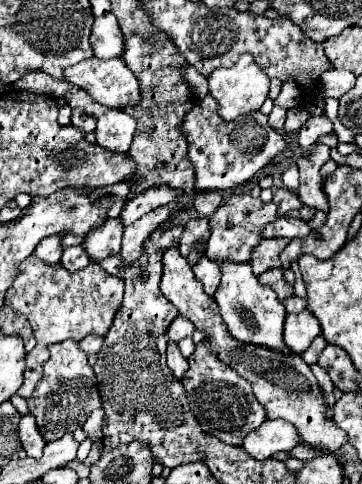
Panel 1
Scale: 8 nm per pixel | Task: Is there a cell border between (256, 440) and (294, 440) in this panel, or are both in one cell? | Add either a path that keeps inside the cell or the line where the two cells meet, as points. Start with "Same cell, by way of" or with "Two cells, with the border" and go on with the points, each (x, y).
Same cell, by way of (275, 445)

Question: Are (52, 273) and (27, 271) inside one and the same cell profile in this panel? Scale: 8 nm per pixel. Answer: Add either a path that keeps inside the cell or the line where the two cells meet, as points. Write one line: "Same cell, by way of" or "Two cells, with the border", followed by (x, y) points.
Same cell, by way of (39, 268)

